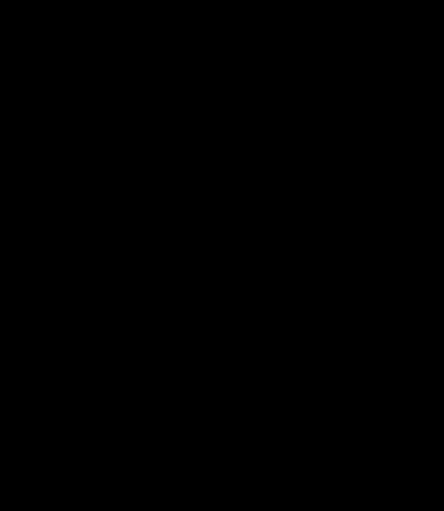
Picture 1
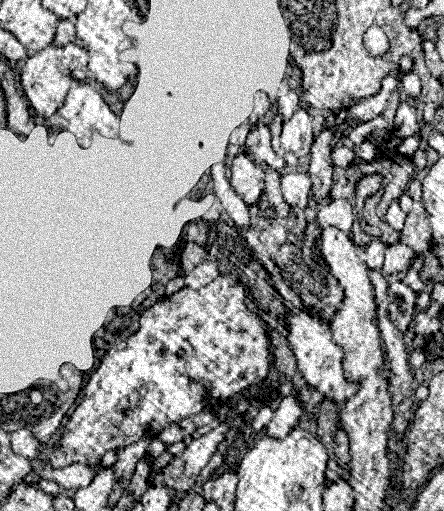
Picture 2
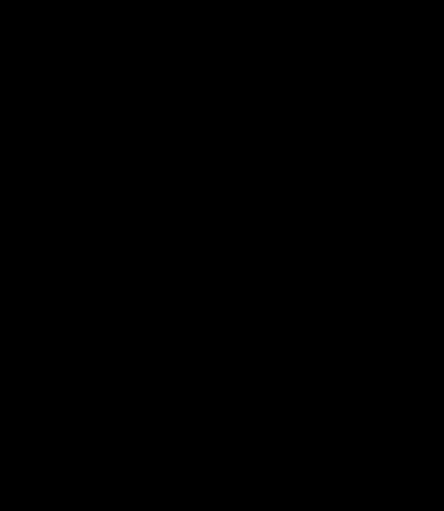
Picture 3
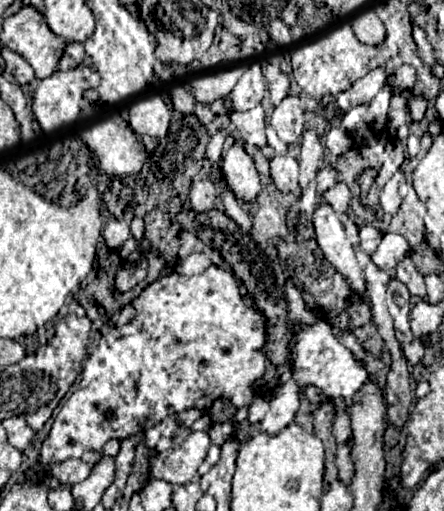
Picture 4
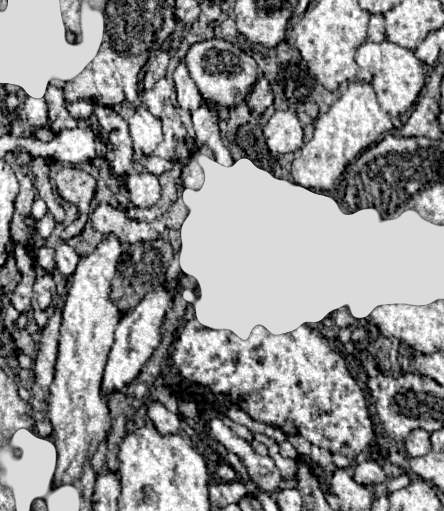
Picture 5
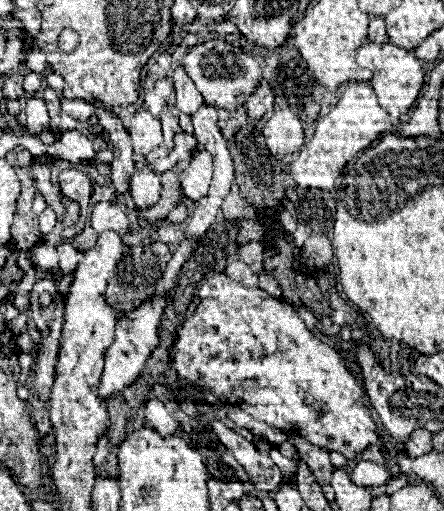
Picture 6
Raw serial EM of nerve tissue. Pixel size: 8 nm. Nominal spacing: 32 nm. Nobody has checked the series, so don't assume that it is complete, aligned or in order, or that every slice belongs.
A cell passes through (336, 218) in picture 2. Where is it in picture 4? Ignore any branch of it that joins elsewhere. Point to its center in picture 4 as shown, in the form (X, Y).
(339, 197)

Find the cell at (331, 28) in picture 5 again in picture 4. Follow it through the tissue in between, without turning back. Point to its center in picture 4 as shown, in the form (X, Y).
(121, 52)

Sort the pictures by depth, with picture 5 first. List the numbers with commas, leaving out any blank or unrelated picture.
5, 6, 2, 4

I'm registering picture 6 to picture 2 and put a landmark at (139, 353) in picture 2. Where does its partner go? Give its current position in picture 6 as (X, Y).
(304, 353)

